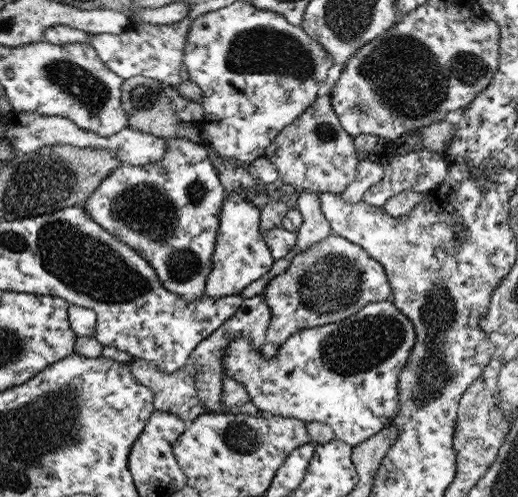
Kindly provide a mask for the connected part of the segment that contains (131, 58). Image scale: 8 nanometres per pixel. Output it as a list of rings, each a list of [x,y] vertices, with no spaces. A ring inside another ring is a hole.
[[[189,16],[172,25],[136,22],[120,35],[90,34],[90,44],[108,69],[124,80],[130,80],[130,77],[136,76],[148,77],[177,90],[184,80],[190,79],[184,63],[184,50],[186,34],[188,34],[188,28],[192,22],[193,20]]]

